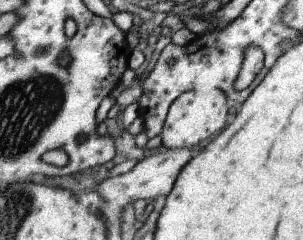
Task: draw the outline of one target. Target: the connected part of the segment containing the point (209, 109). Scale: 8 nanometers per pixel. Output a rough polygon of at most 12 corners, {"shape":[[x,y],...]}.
{"shape":[[182,92],[162,122],[161,146],[194,147],[219,132],[226,96]]}

